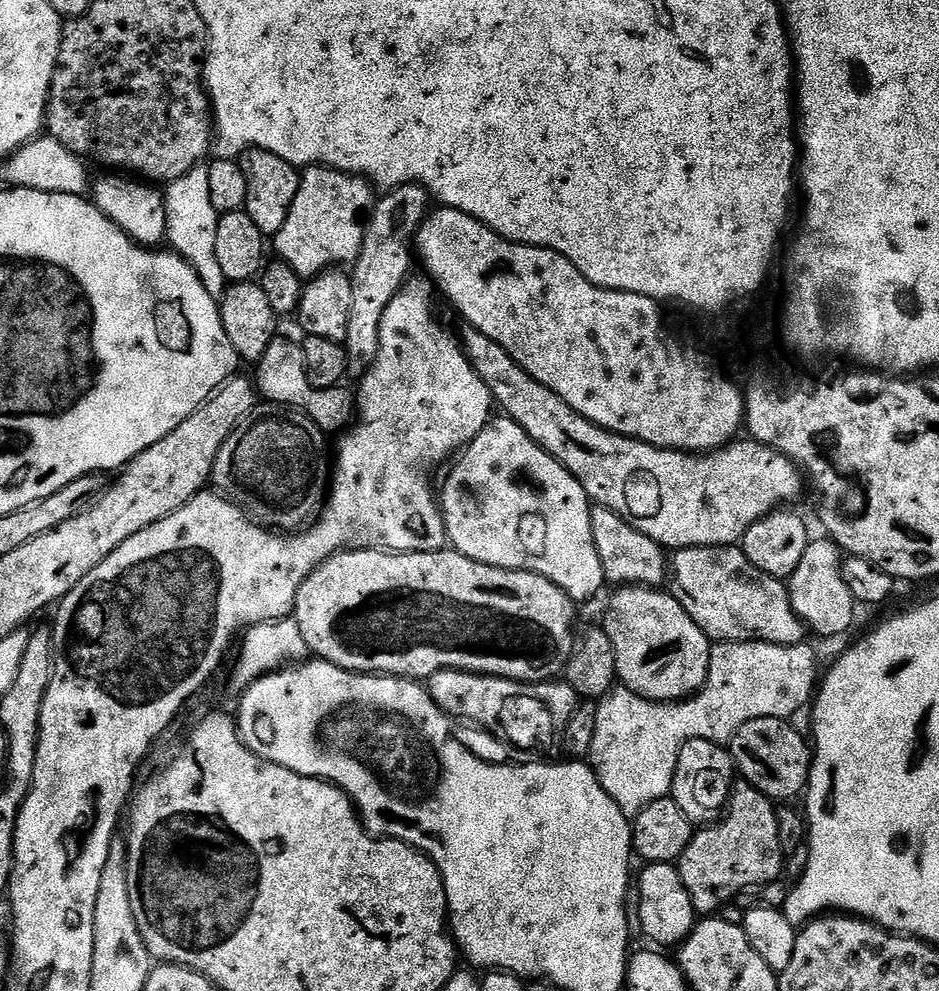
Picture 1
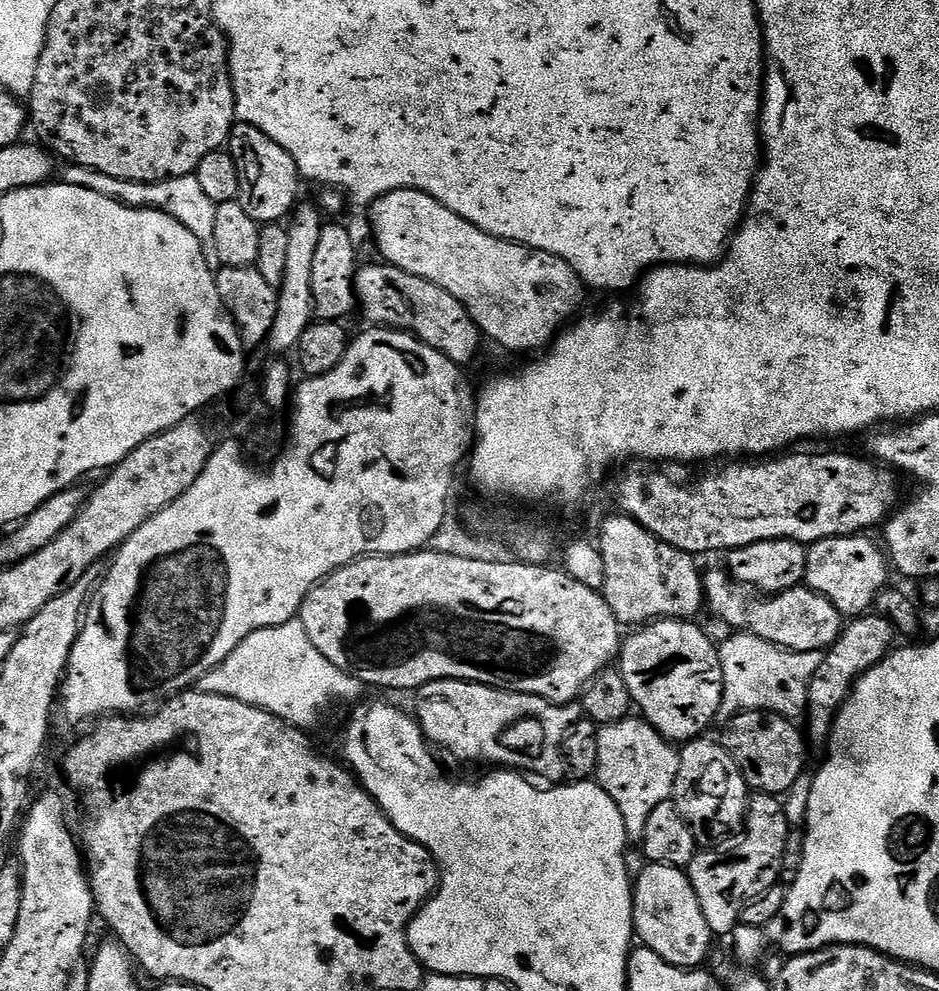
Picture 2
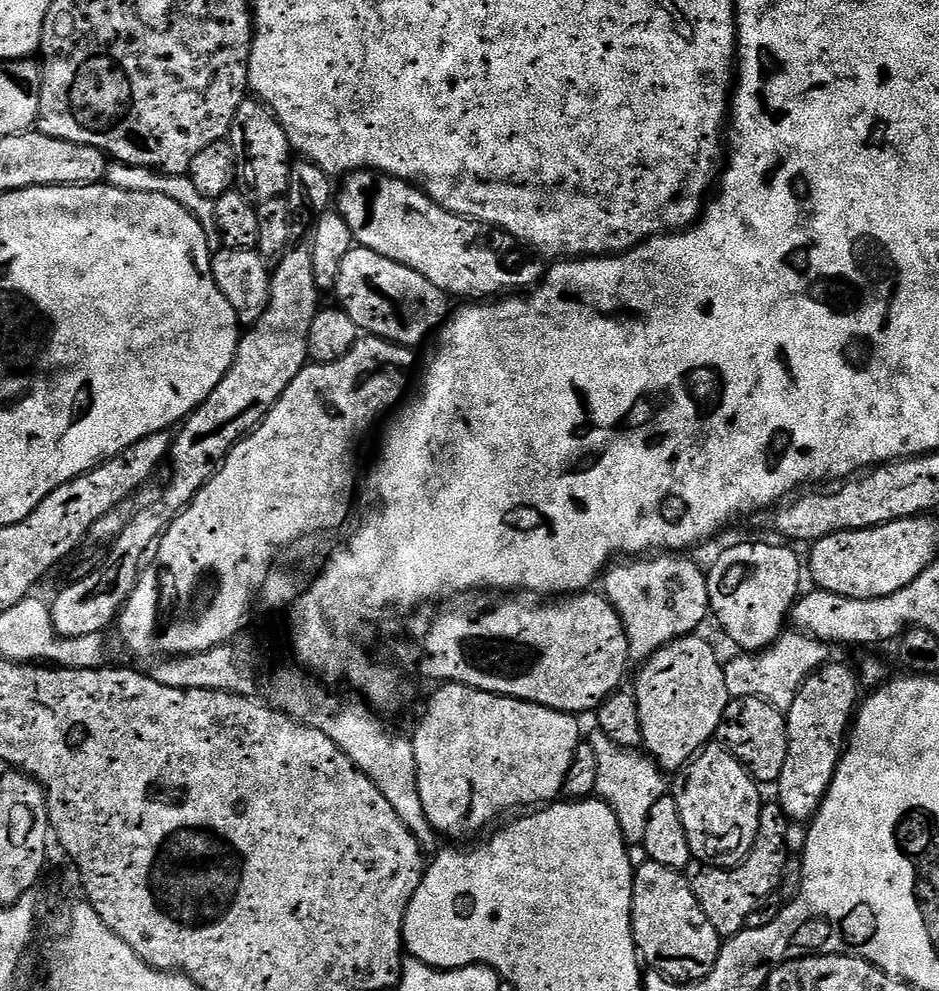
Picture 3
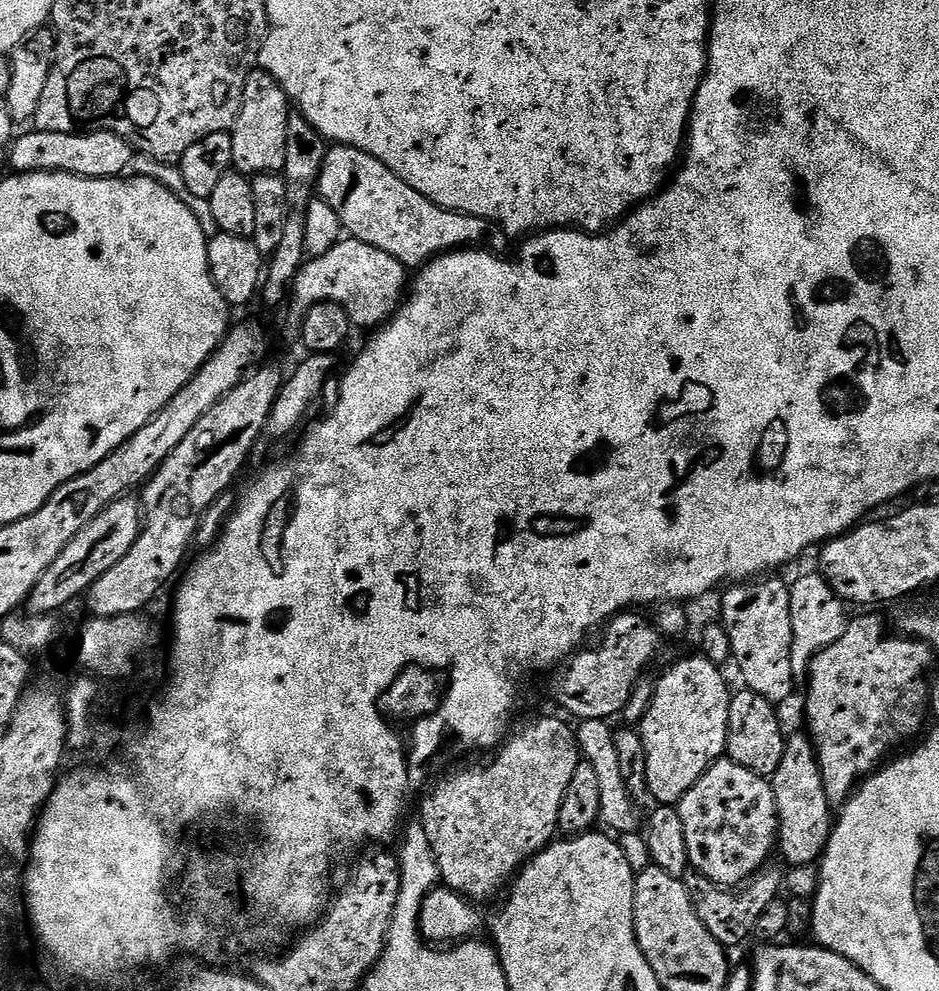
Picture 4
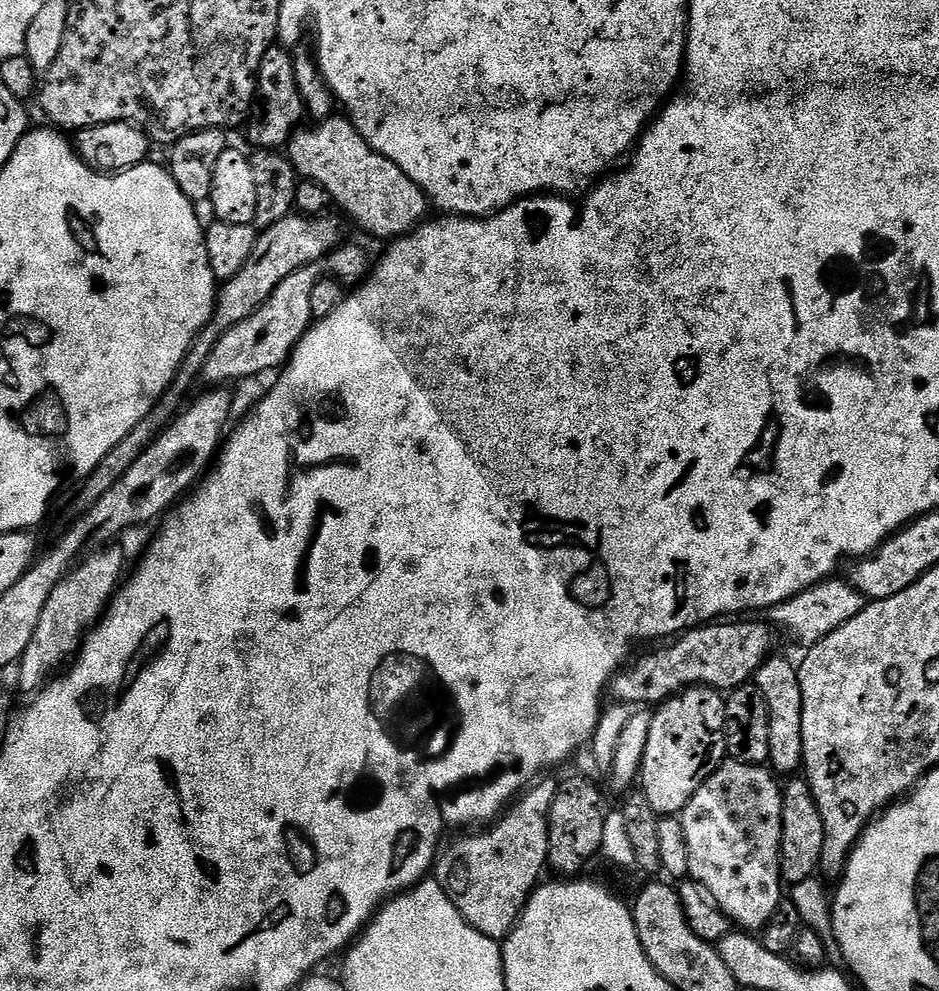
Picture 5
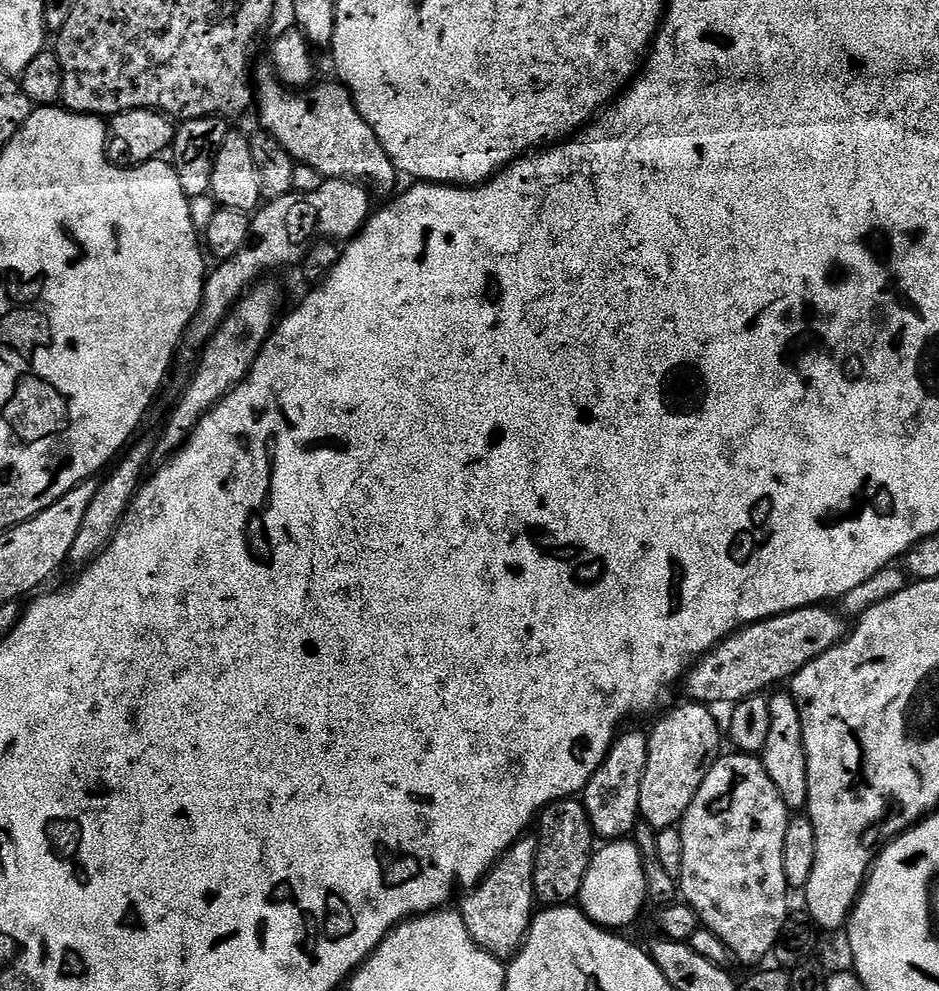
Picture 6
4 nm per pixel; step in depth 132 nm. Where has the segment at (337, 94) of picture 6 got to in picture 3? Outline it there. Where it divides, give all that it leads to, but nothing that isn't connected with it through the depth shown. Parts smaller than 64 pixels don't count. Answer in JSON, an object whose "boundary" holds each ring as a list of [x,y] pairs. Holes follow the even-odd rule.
{"boundary":[[[375,170],[351,173],[343,177],[341,184],[344,185],[338,188],[338,211],[346,226],[350,226],[353,241],[359,247],[374,250],[374,254],[382,254],[382,258],[390,258],[422,274],[449,297],[468,296],[464,298],[472,302],[484,302],[501,294],[531,289],[544,279],[545,261],[529,251],[519,240],[500,234],[495,244],[491,236],[493,233],[479,220],[469,220],[466,216],[448,212],[413,184]]]}

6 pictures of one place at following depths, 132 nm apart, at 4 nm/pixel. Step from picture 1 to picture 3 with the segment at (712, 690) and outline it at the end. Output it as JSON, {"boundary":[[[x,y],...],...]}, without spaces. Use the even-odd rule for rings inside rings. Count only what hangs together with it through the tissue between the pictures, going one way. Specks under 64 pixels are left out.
{"boundary":[[[785,634],[779,641],[767,649],[759,657],[756,668],[739,668],[736,664],[728,664],[726,668],[726,686],[729,697],[739,698],[742,696],[760,696],[770,701],[776,708],[787,709],[790,703],[790,691],[799,689],[801,683],[808,679],[813,672],[817,671],[825,663],[825,645],[818,640],[813,640],[804,634]],[[593,731],[590,743],[594,758],[598,758],[598,782],[595,795],[614,810],[618,826],[624,835],[624,843],[629,846],[643,845],[646,838],[646,822],[650,822],[650,809],[666,794],[664,788],[665,773],[659,764],[647,754],[631,748],[620,748],[606,734]]]}

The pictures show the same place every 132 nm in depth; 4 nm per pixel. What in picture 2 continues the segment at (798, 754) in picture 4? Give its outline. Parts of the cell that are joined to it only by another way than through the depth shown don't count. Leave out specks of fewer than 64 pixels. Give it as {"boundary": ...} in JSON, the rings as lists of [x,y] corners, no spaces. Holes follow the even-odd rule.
{"boundary":[[[865,614],[855,617],[840,633],[840,637],[827,648],[822,658],[822,666],[818,666],[818,670],[814,672],[808,691],[806,740],[809,745],[827,745],[828,737],[832,735],[832,723],[836,721],[836,713],[852,693],[852,687],[861,676],[865,676],[873,666],[893,651],[897,643],[895,640],[898,640],[896,627],[886,617]]]}

